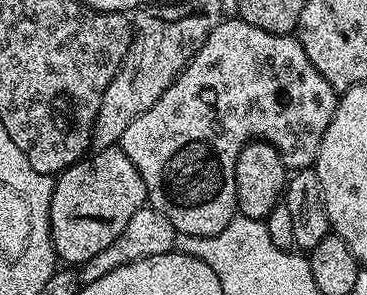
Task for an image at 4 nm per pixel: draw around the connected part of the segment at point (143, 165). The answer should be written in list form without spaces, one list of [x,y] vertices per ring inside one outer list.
[[[238,18],[234,20],[222,19],[205,38],[201,50],[195,52],[195,57],[188,62],[178,78],[171,83],[169,90],[165,90],[165,94],[161,94],[161,98],[157,98],[157,102],[153,102],[153,106],[149,106],[149,110],[145,110],[136,120],[129,122],[129,130],[125,130],[121,147],[123,153],[129,158],[129,162],[133,162],[133,166],[137,166],[137,170],[145,182],[147,204],[156,208],[161,214],[165,214],[165,218],[169,218],[169,222],[173,222],[176,233],[184,236],[212,236],[213,234],[221,234],[221,230],[225,230],[225,226],[229,226],[229,222],[237,215],[235,167],[243,147],[254,139],[264,140],[266,144],[272,144],[281,154],[283,164],[287,169],[298,170],[312,167],[321,150],[321,138],[325,138],[325,130],[329,130],[329,122],[335,113],[336,103],[337,89],[329,86],[329,82],[325,82],[325,78],[321,78],[317,66],[313,66],[313,62],[309,62],[309,54],[305,54],[305,50],[294,35],[278,36],[272,32],[257,30],[257,26],[249,26],[249,22]]]

